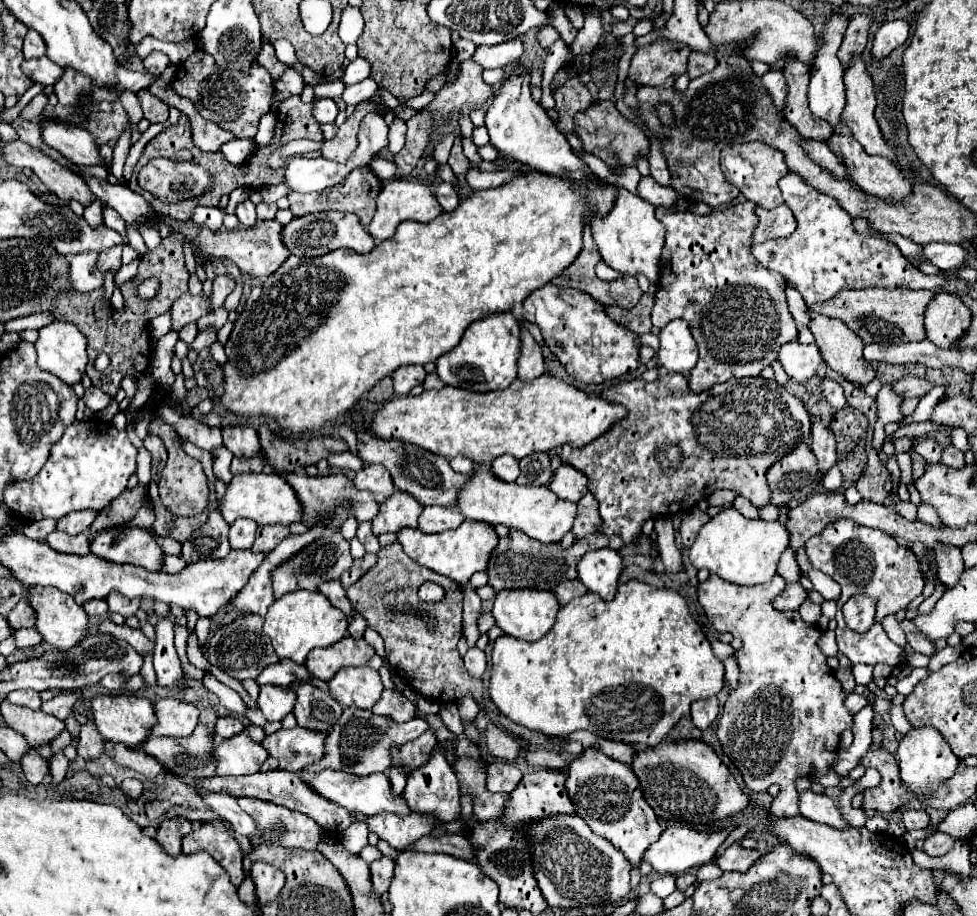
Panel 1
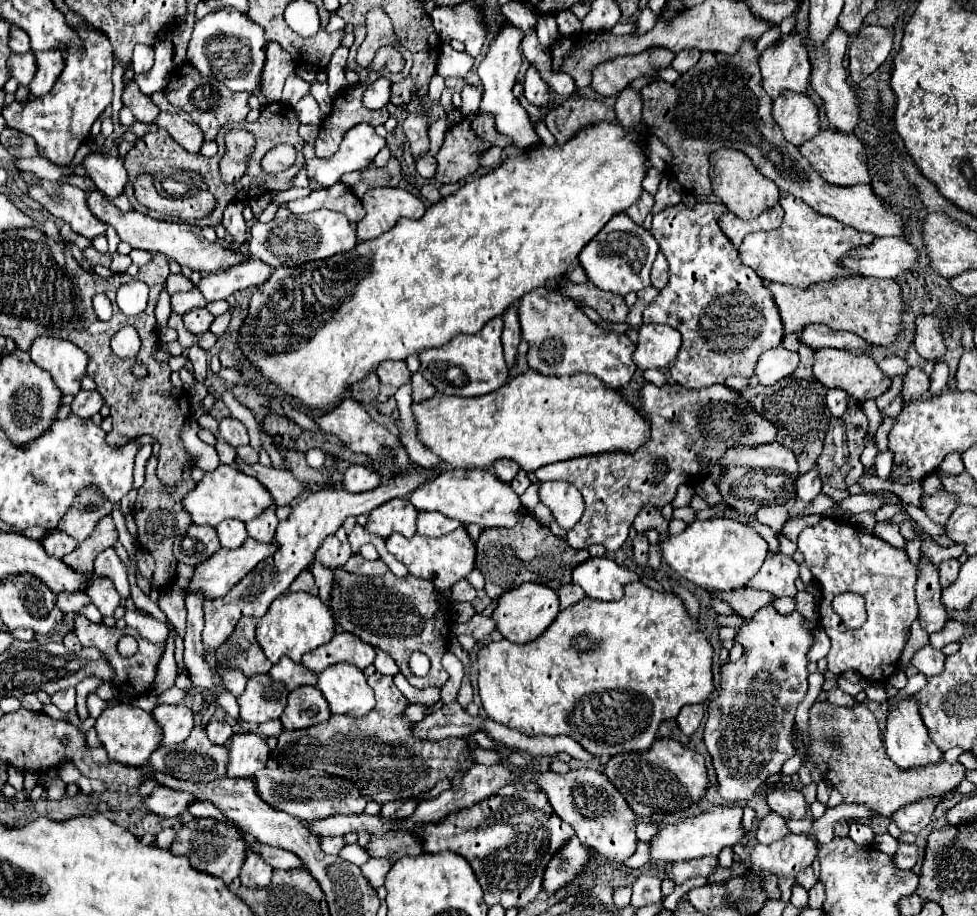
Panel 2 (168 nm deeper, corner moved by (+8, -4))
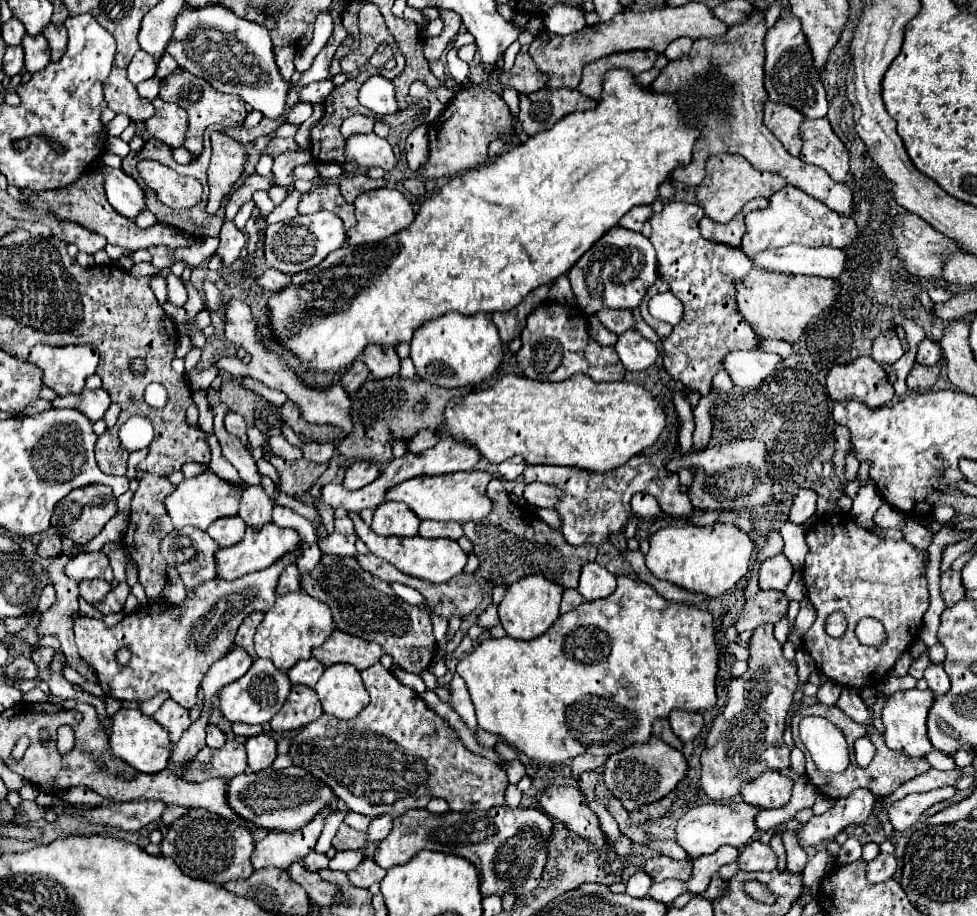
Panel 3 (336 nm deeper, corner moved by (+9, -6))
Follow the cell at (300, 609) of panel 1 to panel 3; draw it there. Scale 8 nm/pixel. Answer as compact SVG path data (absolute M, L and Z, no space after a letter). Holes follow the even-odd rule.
M293 591L289 595L277 595L275 605L265 613L263 621L255 631L255 653L257 657L271 659L281 671L287 671L297 659L309 659L311 649L323 645L333 633L335 625L331 611L325 603L313 599L305 591Z

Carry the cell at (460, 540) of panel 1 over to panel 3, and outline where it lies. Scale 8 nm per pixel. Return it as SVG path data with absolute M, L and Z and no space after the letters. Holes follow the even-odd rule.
M349 513L349 517L355 523L355 533L357 537L369 547L369 551L385 561L389 561L391 565L395 565L399 571L417 577L417 579L425 579L429 583L447 583L451 577L459 575L467 563L467 553L459 547L457 541L453 539L425 539L425 537L379 537L375 535L369 525L361 523L359 513Z

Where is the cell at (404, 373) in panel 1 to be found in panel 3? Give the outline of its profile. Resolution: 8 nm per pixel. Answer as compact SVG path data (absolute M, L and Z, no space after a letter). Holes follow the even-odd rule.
M369 347L363 361L375 379L391 379L399 373L399 357L393 347Z

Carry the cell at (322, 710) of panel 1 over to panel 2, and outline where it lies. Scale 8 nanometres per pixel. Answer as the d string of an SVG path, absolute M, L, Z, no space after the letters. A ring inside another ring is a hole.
M306 685L292 689L288 695L288 705L280 717L286 731L306 729L316 723L322 723L330 717L328 703L318 687Z

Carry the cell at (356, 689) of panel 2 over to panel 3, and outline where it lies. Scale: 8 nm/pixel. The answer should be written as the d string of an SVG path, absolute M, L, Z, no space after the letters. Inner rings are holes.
M339 663L325 669L315 685L323 711L333 717L353 719L369 705L369 693L353 665Z

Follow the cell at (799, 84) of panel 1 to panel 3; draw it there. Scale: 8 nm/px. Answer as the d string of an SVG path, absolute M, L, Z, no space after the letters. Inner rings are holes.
M773 101L765 103L763 123L783 143L783 147L791 155L799 155L799 151L801 151L799 127L803 121L805 121L805 117L797 109L789 107L785 103L773 103Z

